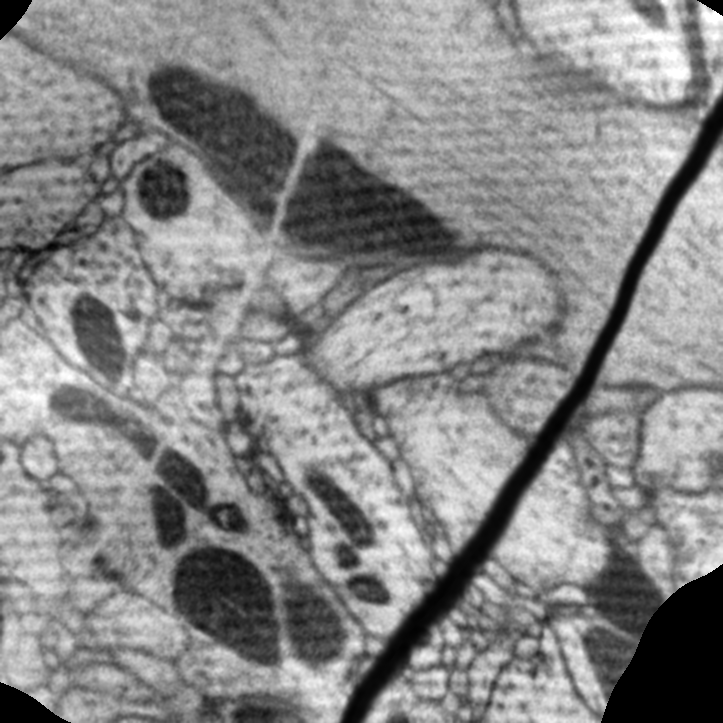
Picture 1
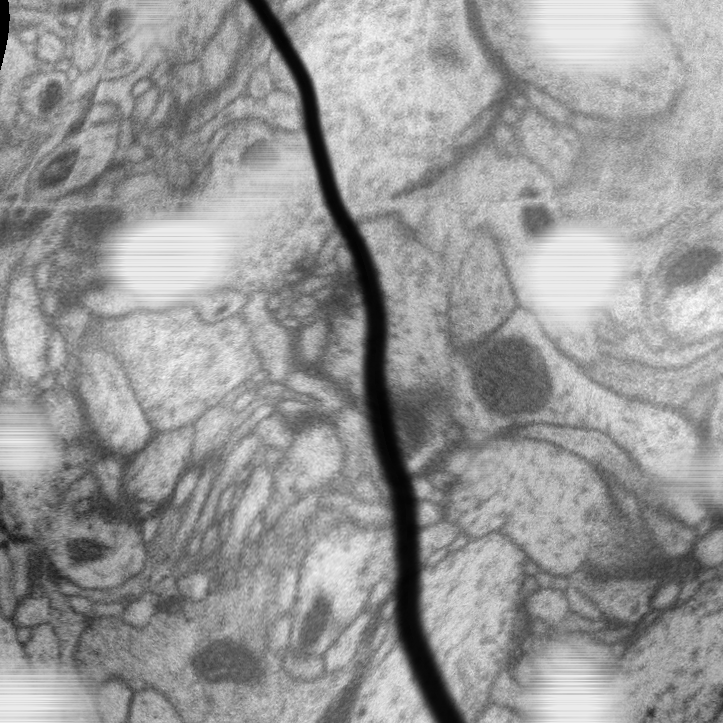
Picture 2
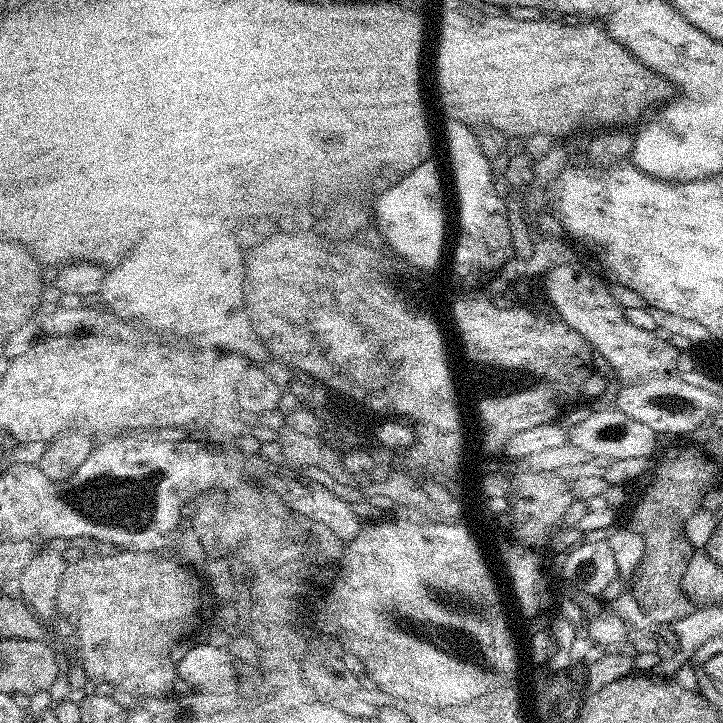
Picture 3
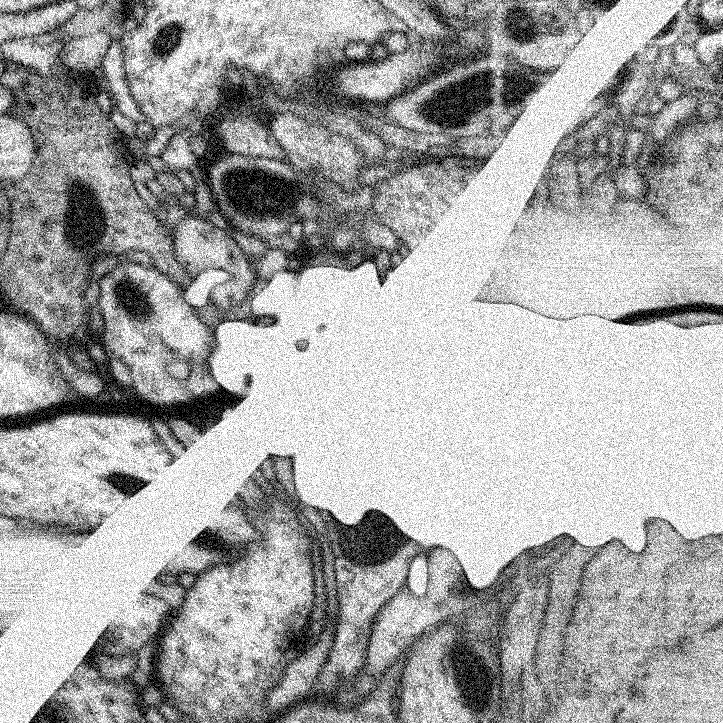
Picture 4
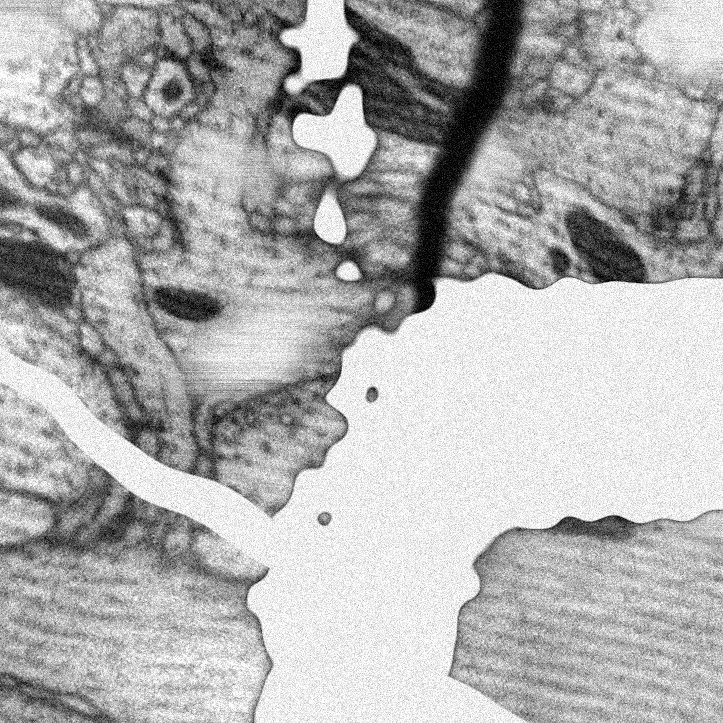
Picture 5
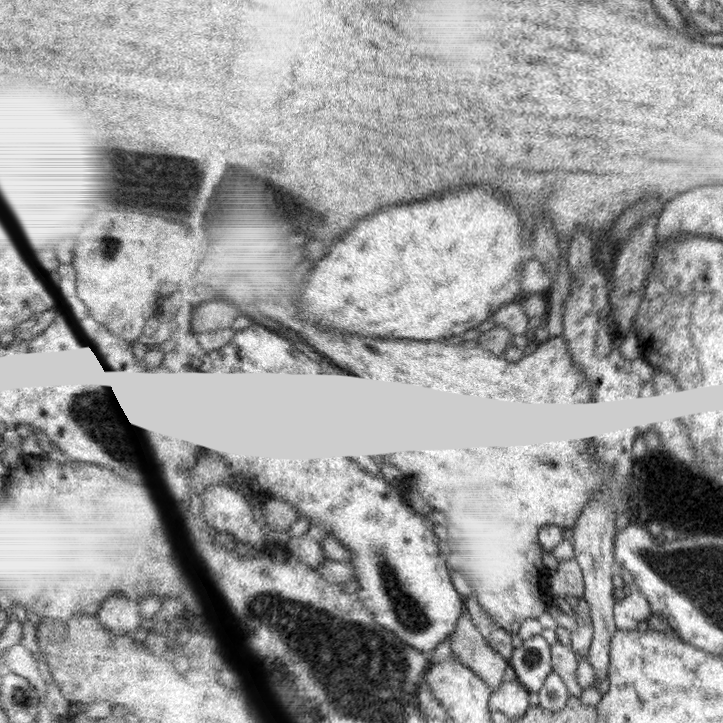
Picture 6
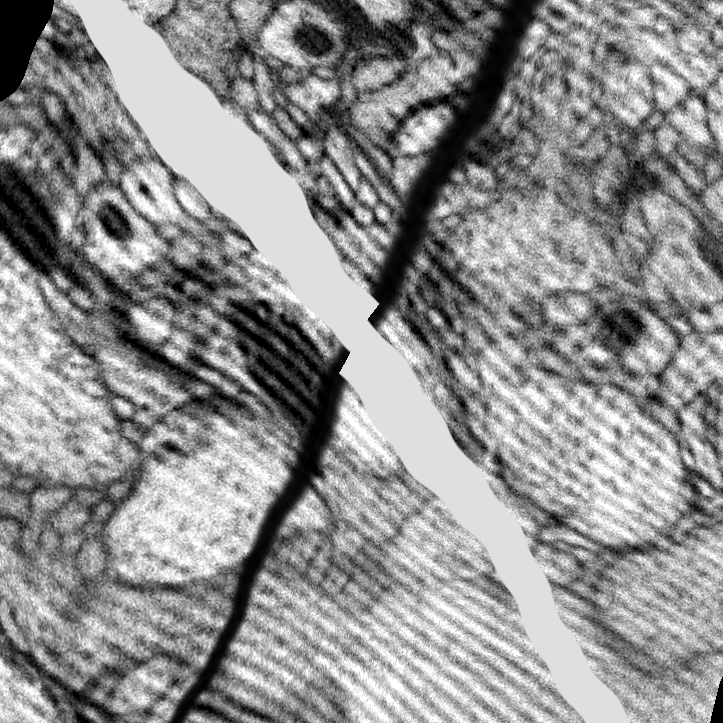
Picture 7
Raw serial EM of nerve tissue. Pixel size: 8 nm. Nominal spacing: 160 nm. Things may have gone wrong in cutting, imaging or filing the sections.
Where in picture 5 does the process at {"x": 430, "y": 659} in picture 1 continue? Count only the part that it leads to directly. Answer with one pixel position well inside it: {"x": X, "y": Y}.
{"x": 170, "y": 89}

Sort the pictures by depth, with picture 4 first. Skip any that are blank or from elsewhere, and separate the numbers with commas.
4, 2, 7, 3, 5, 6, 1

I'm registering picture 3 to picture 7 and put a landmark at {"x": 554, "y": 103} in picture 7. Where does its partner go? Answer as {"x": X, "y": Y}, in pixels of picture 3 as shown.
{"x": 304, "y": 644}

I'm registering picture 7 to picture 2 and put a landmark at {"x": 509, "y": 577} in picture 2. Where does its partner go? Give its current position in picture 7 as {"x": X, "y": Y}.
{"x": 95, "y": 492}

